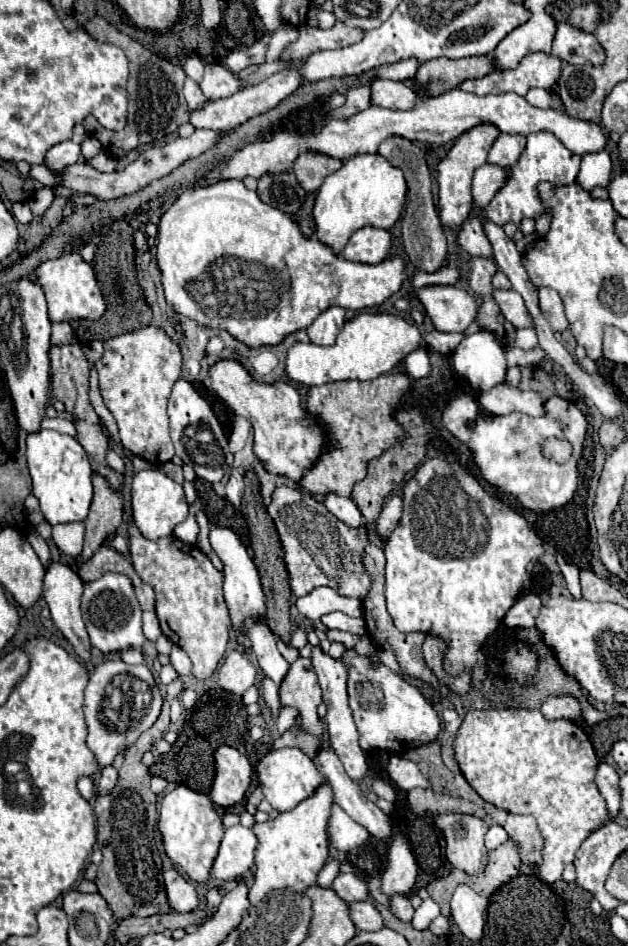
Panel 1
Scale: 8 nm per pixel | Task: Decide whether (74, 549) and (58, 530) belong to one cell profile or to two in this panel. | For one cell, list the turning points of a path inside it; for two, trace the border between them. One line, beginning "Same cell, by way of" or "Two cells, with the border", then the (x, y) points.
Same cell, by way of (64, 540)

